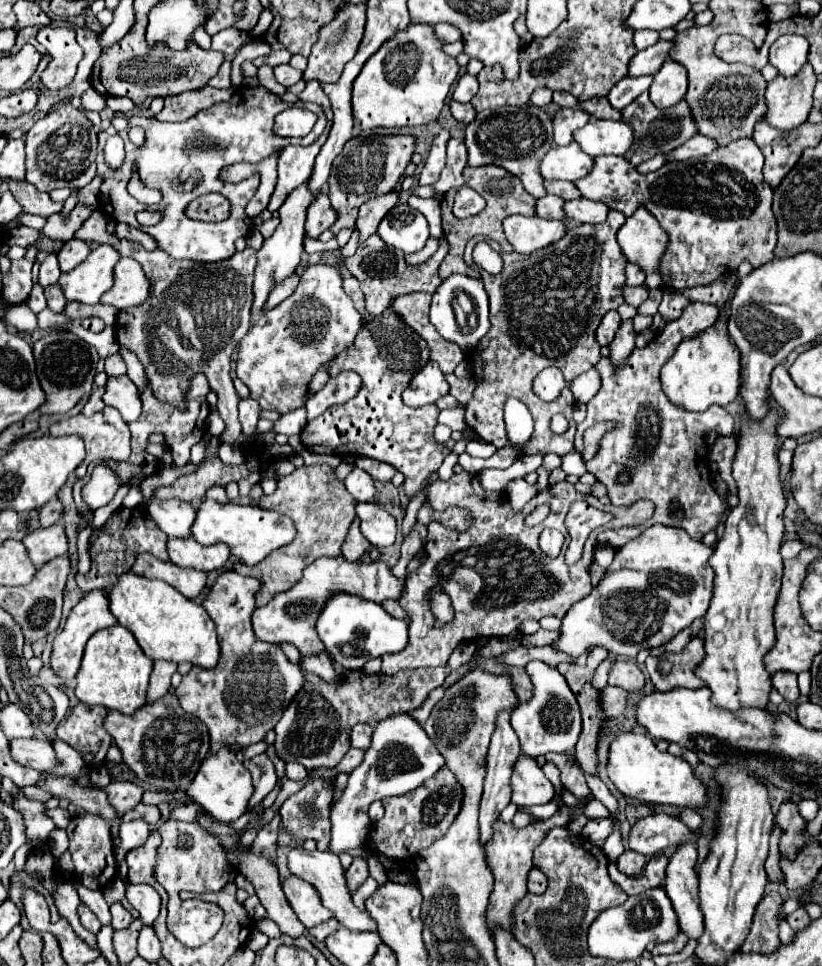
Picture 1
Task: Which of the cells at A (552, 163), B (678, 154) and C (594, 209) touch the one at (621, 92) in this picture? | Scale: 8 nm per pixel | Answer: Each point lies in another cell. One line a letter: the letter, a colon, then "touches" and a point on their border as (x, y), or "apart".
A: apart
B: apart
C: apart

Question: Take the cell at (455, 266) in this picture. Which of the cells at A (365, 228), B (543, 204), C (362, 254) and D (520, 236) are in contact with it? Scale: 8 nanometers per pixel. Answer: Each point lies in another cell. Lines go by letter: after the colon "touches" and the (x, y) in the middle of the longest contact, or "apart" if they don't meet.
A: apart
B: touches (534, 207)
C: touches (444, 258)
D: touches (503, 229)

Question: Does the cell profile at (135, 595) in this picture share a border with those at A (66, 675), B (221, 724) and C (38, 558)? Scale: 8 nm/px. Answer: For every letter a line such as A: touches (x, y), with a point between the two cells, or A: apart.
A: touches (110, 609)
B: touches (217, 640)
C: apart

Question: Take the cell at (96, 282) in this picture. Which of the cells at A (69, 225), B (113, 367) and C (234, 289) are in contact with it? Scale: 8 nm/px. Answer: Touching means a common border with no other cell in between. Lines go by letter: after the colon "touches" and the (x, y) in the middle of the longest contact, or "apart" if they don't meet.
A: apart
B: apart
C: touches (113, 246)

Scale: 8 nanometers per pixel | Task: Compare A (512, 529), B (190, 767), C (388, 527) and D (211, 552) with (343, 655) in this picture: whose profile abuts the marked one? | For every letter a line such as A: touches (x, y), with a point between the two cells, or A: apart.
A: touches (403, 647)
B: apart
C: apart
D: apart

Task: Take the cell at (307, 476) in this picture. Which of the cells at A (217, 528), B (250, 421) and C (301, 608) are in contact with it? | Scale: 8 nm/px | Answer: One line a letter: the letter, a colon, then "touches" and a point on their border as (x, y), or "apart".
A: touches (281, 545)
B: apart
C: touches (299, 579)

